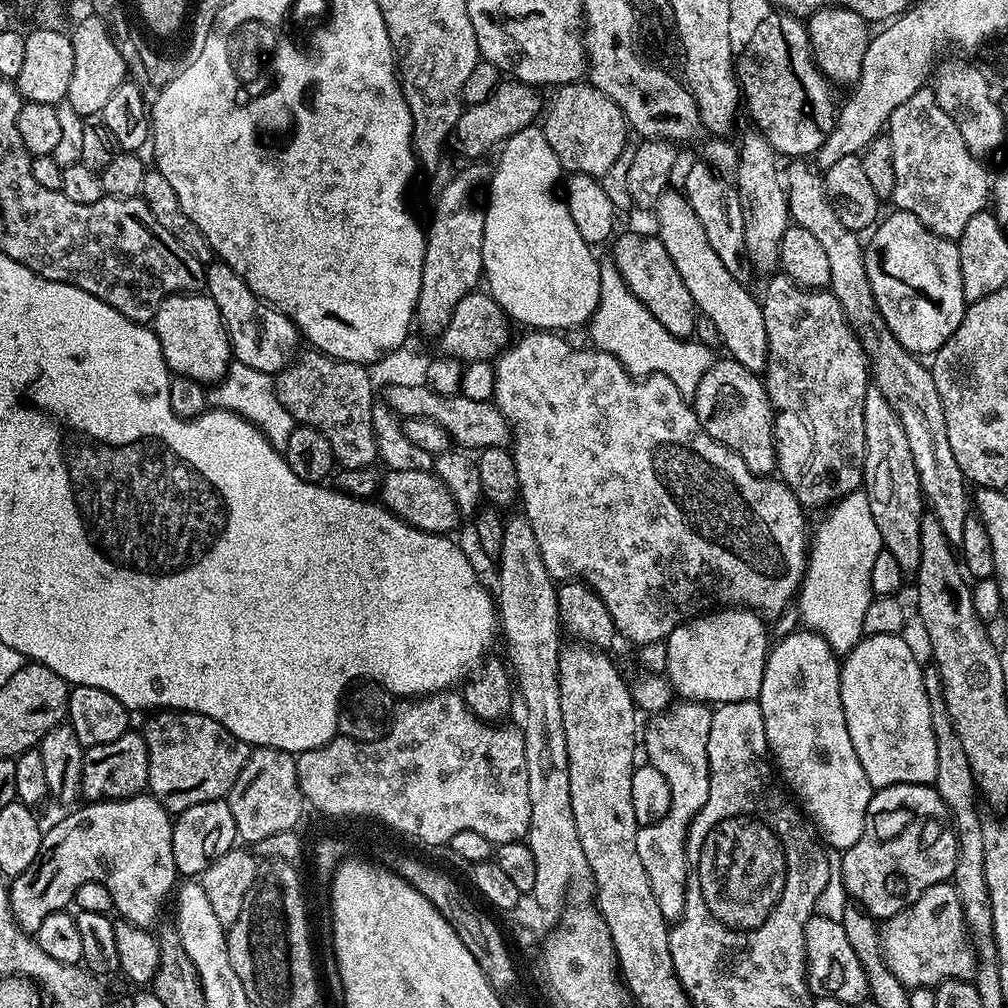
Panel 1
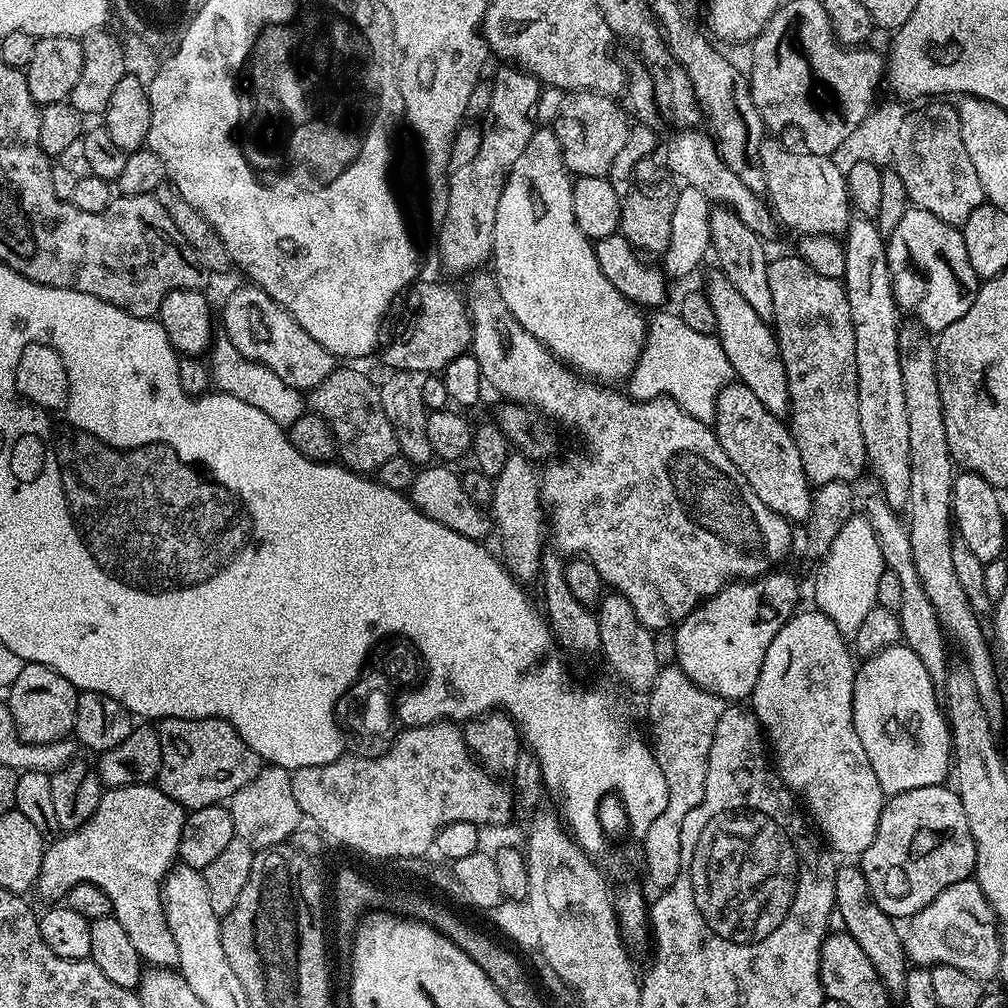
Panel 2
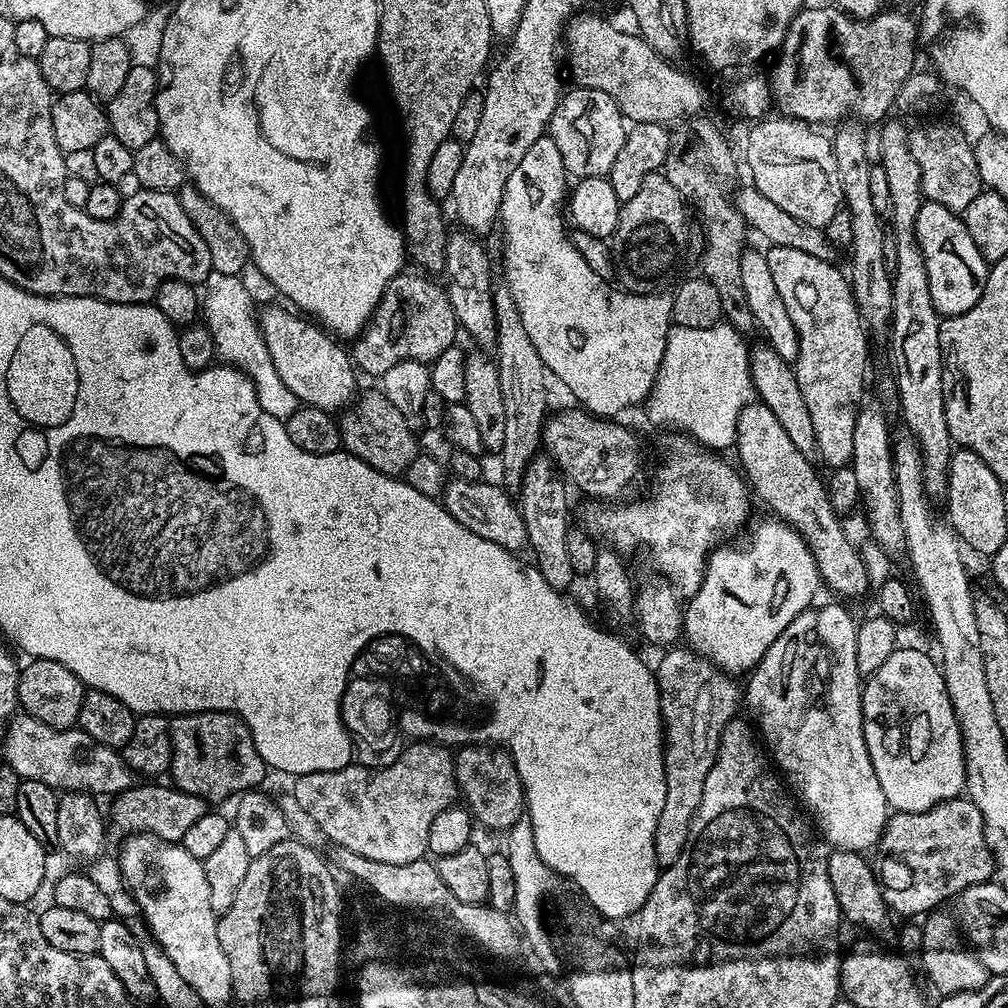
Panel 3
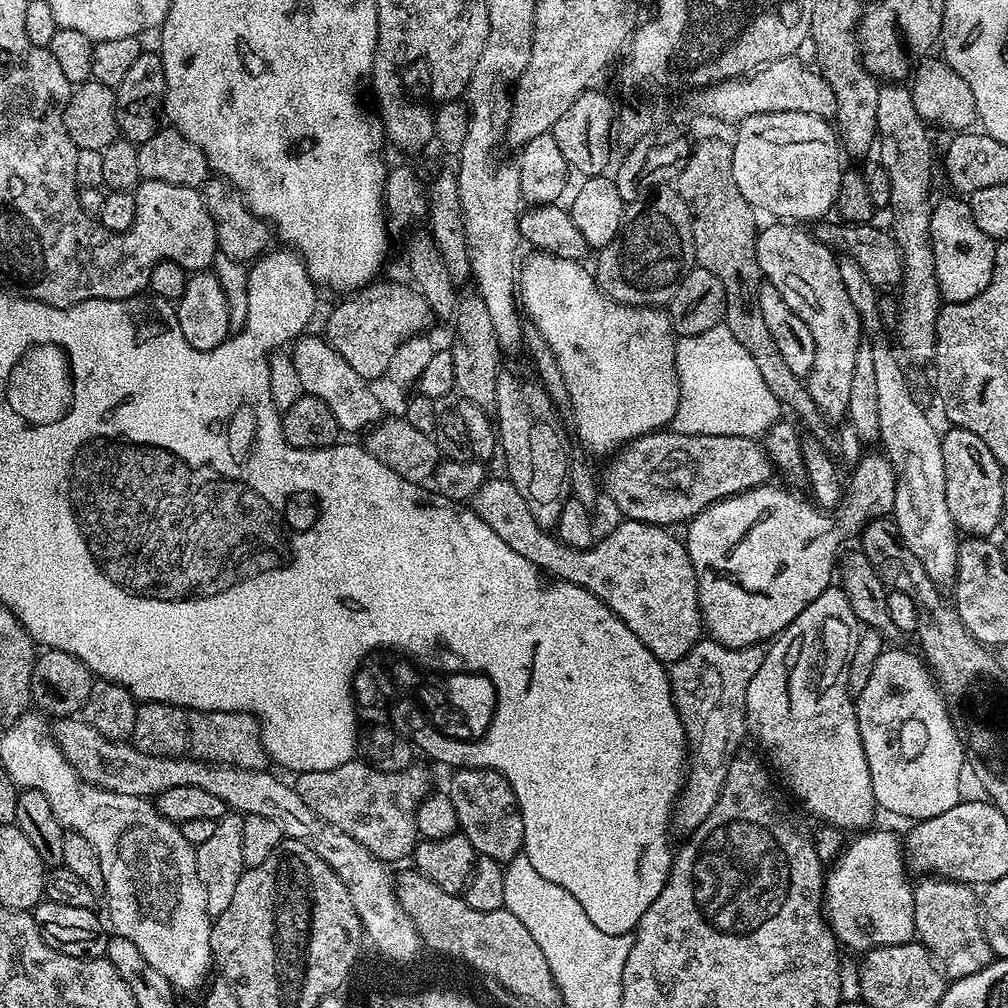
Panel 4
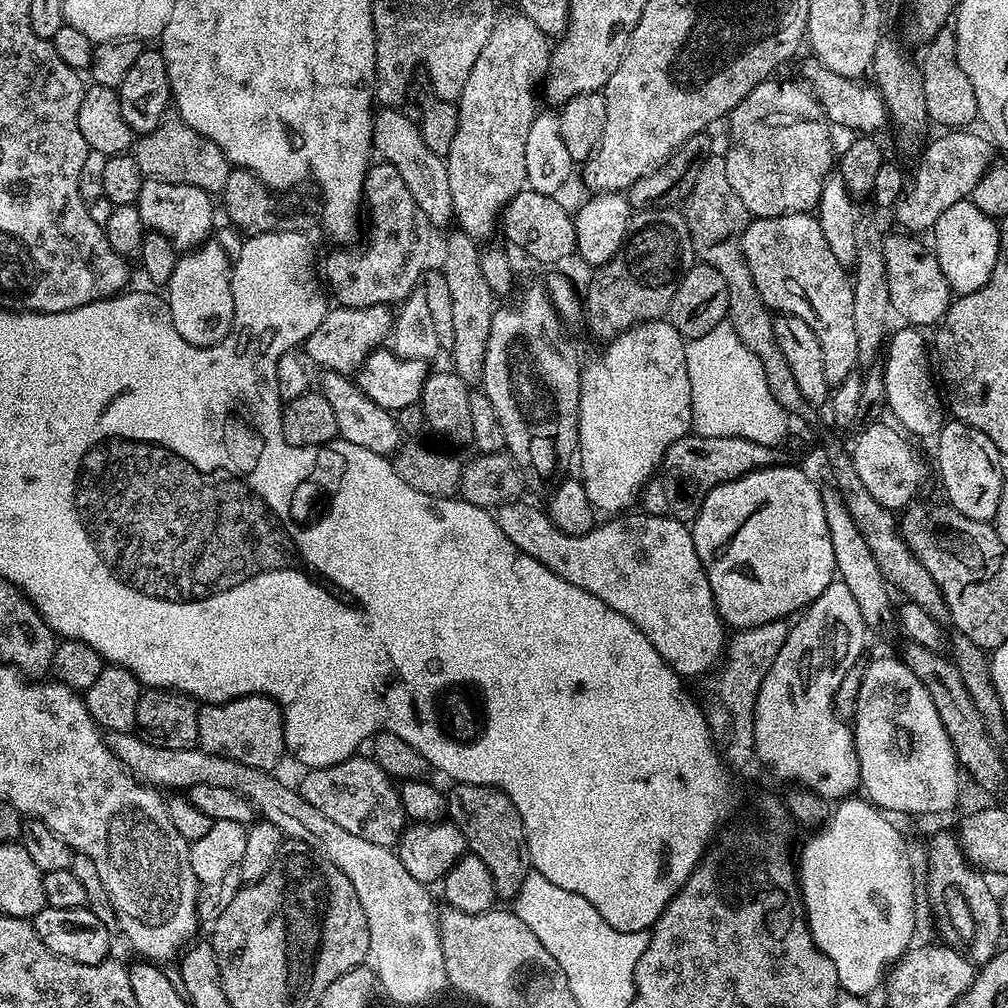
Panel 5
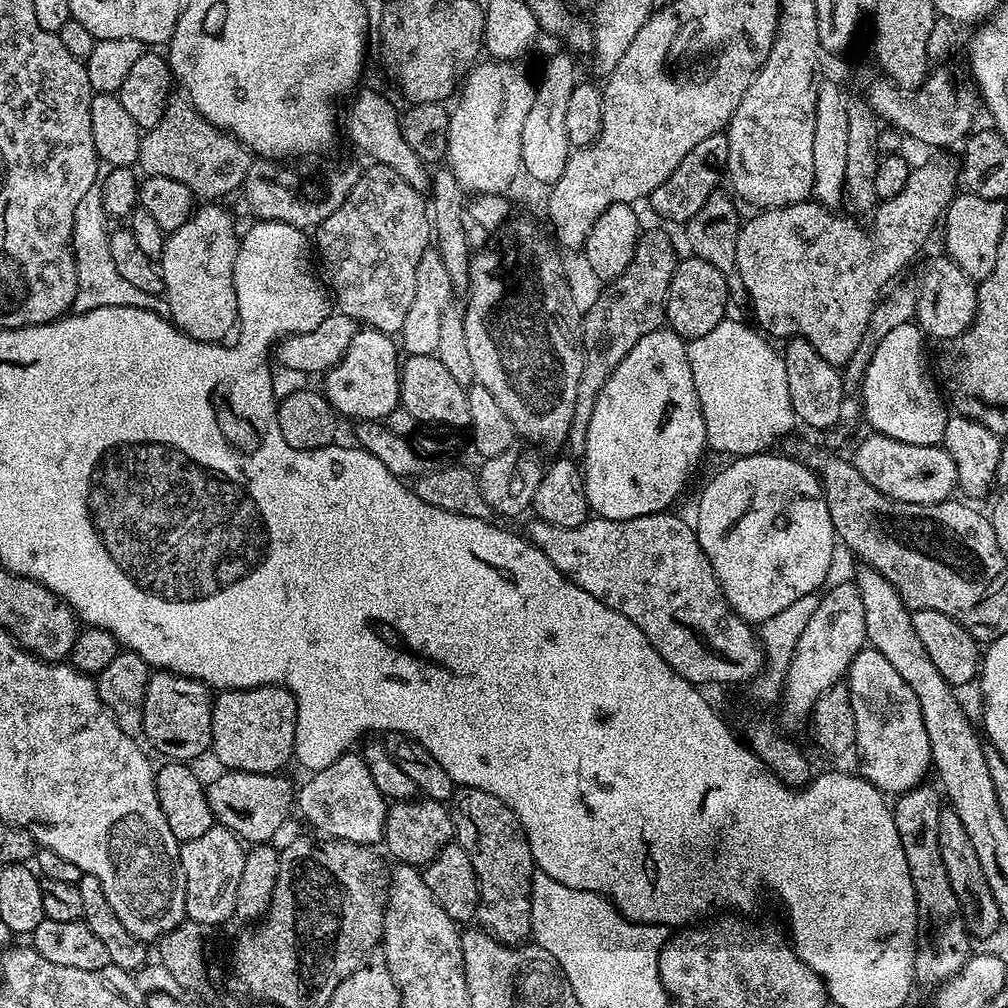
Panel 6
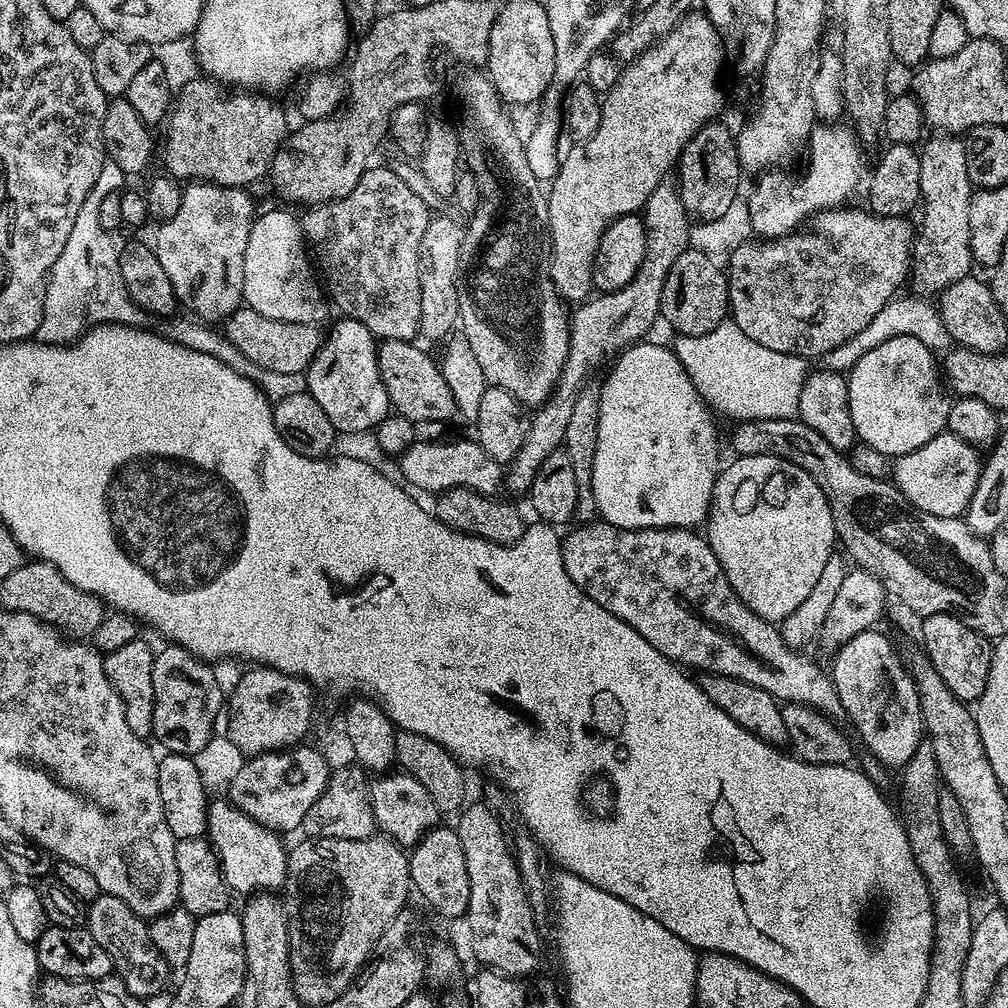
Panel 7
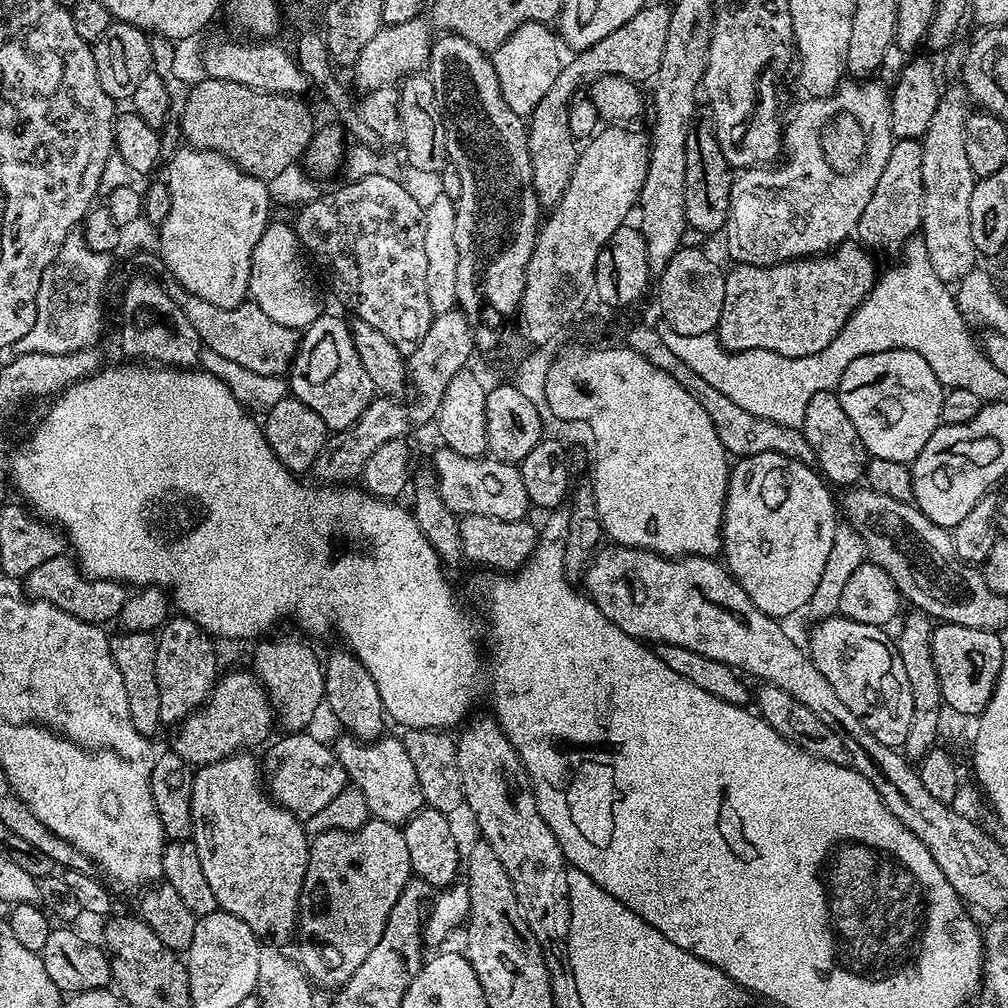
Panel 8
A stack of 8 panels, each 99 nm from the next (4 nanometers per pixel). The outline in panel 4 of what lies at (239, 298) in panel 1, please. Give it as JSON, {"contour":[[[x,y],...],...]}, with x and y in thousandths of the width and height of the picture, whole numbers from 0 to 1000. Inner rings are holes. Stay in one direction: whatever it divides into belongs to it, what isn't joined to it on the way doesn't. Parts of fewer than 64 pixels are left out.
{"contour":[[[303,331],[289,342],[288,352],[296,367],[296,376],[300,379],[303,390],[312,395],[319,395],[323,403],[331,411],[338,430],[357,429],[376,421],[379,416],[377,410],[377,397],[366,378],[354,371],[349,364],[344,362],[343,357],[329,343],[325,341],[320,332],[309,333]]]}

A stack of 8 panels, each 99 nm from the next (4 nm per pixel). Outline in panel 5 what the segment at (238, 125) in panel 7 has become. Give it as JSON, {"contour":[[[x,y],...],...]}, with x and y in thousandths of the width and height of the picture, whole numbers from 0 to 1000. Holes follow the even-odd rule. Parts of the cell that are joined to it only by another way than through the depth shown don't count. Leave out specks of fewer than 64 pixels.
{"contour":[[[165,117],[152,131],[142,132],[134,140],[133,154],[144,177],[181,185],[196,185],[196,188],[204,188],[208,192],[221,191],[228,170],[224,153],[220,153],[220,149],[216,149],[208,137],[196,133],[178,117]]]}

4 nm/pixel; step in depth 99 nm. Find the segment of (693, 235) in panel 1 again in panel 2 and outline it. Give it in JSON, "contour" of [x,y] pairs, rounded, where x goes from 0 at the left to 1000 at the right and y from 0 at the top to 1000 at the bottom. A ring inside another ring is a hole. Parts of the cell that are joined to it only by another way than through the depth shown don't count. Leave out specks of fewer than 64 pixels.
{"contour":[[[707,270],[707,274],[702,278],[700,293],[708,308],[708,315],[712,315],[710,333],[716,347],[720,347],[720,355],[724,355],[729,376],[741,383],[752,394],[752,399],[756,399],[756,403],[764,407],[764,411],[781,414],[784,409],[784,383],[767,322],[752,315],[751,310],[740,301],[736,292],[732,292],[732,288],[728,288],[728,284],[719,276],[717,270]]]}

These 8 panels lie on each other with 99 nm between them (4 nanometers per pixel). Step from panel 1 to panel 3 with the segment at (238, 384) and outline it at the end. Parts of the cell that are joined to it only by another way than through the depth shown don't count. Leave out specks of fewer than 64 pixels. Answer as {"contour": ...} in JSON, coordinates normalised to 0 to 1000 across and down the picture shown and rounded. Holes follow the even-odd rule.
{"contour":[[[210,269],[200,283],[200,317],[212,335],[215,354],[223,362],[243,369],[256,391],[256,403],[260,403],[260,407],[264,407],[268,415],[283,418],[300,402],[298,396],[285,385],[284,379],[280,379],[280,374],[272,363],[272,355],[268,355],[268,347],[264,347],[252,306],[250,310],[250,294],[240,279],[238,274]]]}

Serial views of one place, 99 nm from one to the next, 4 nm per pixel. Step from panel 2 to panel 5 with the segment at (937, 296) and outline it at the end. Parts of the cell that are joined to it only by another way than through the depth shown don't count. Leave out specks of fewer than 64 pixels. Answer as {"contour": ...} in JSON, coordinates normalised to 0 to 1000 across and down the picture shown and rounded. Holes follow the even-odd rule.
{"contour":[[[964,197],[951,198],[929,218],[927,233],[927,249],[945,291],[957,294],[978,284],[992,251],[992,223],[985,215],[974,212]]]}

